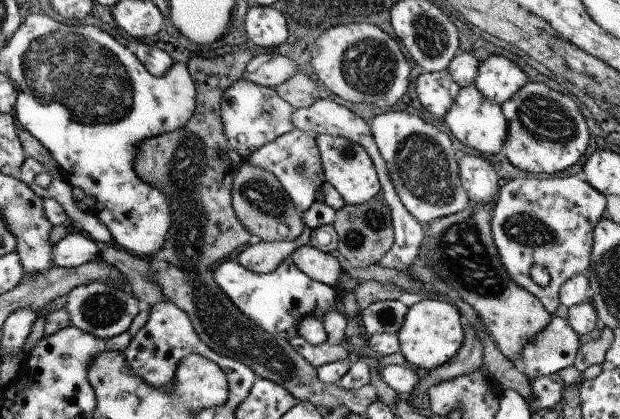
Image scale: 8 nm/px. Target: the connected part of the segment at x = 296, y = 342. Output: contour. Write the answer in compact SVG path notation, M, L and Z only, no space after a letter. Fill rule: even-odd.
M300 335L295 336L289 342L294 350L297 350L314 368L318 368L329 362L338 362L338 360L348 360L348 348L346 345L336 346L326 341L320 346L312 346Z

